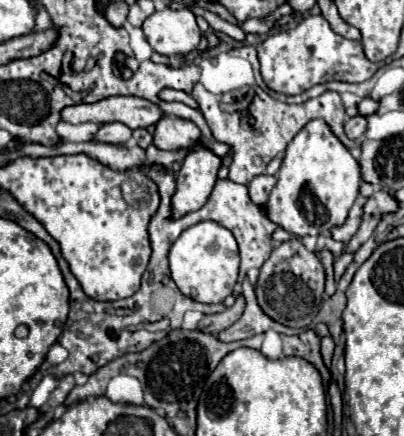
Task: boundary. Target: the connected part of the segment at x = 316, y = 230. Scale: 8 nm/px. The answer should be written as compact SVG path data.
M314 119L288 143L278 171L278 183L266 203L266 213L276 225L296 237L316 237L344 223L358 195L360 183L362 175L358 161L322 119Z

